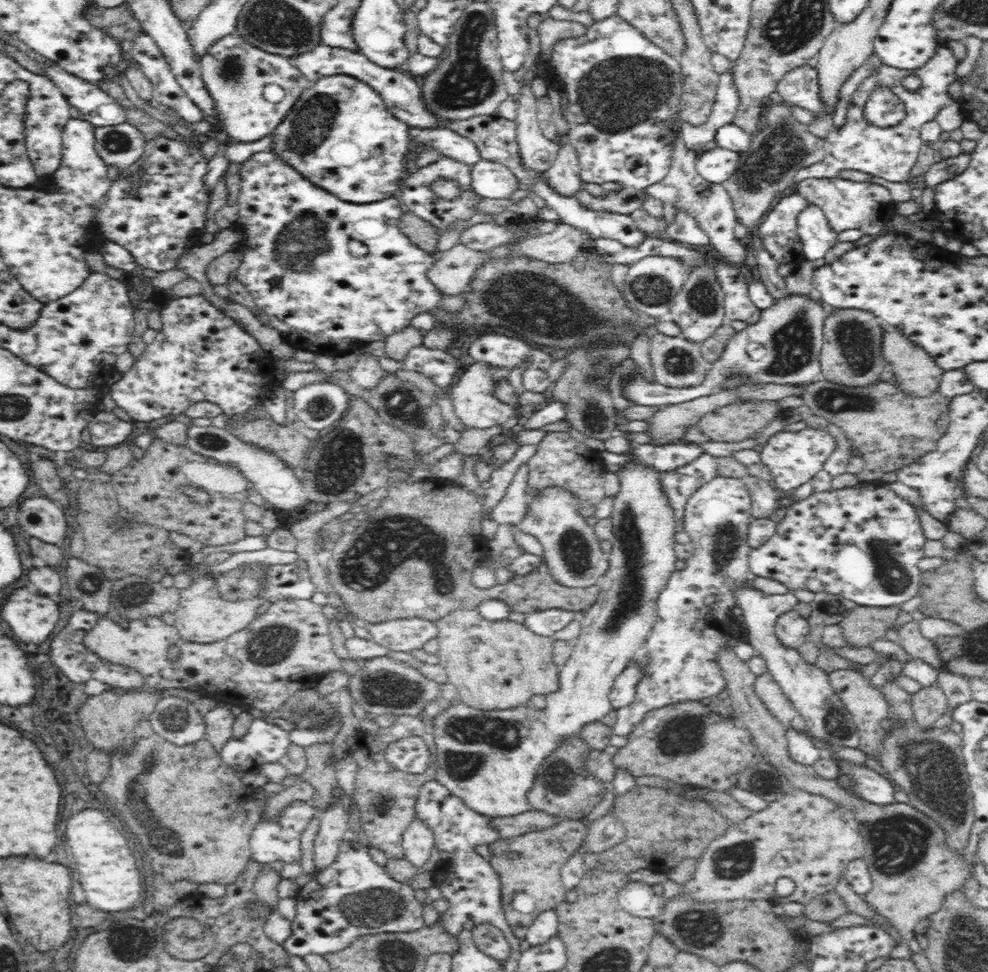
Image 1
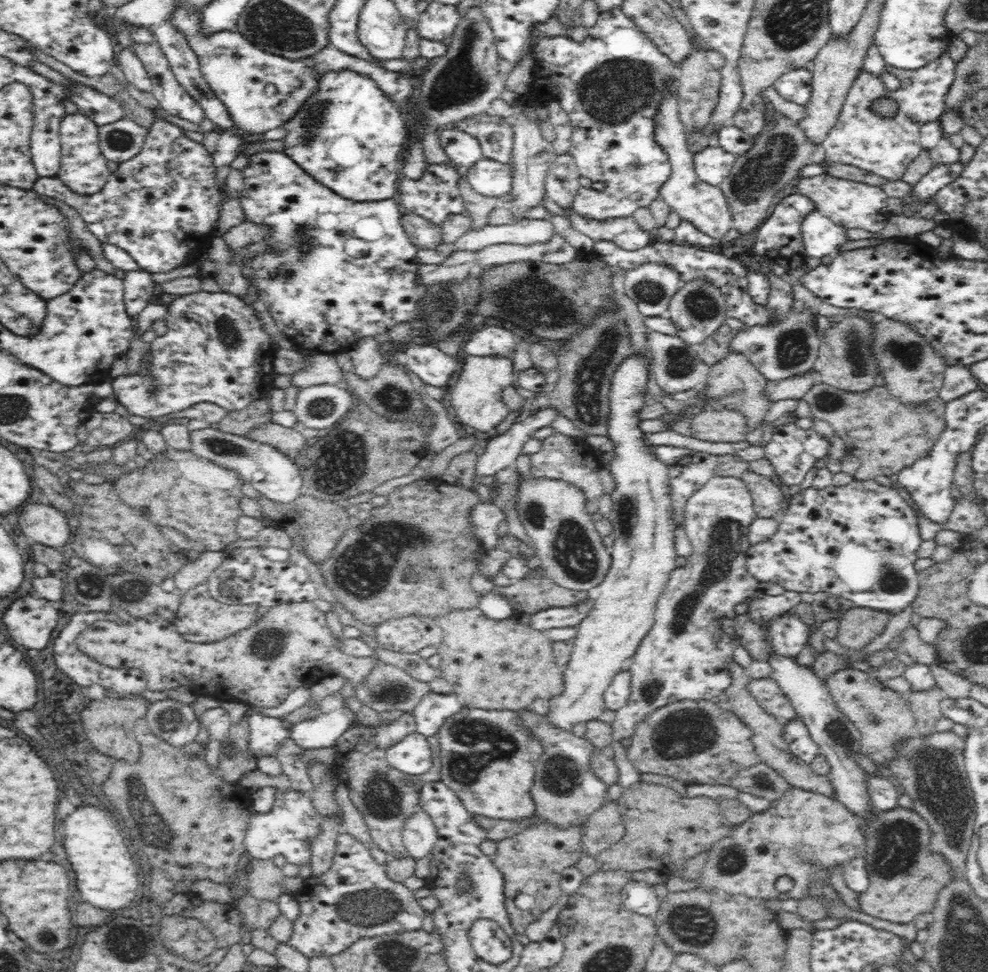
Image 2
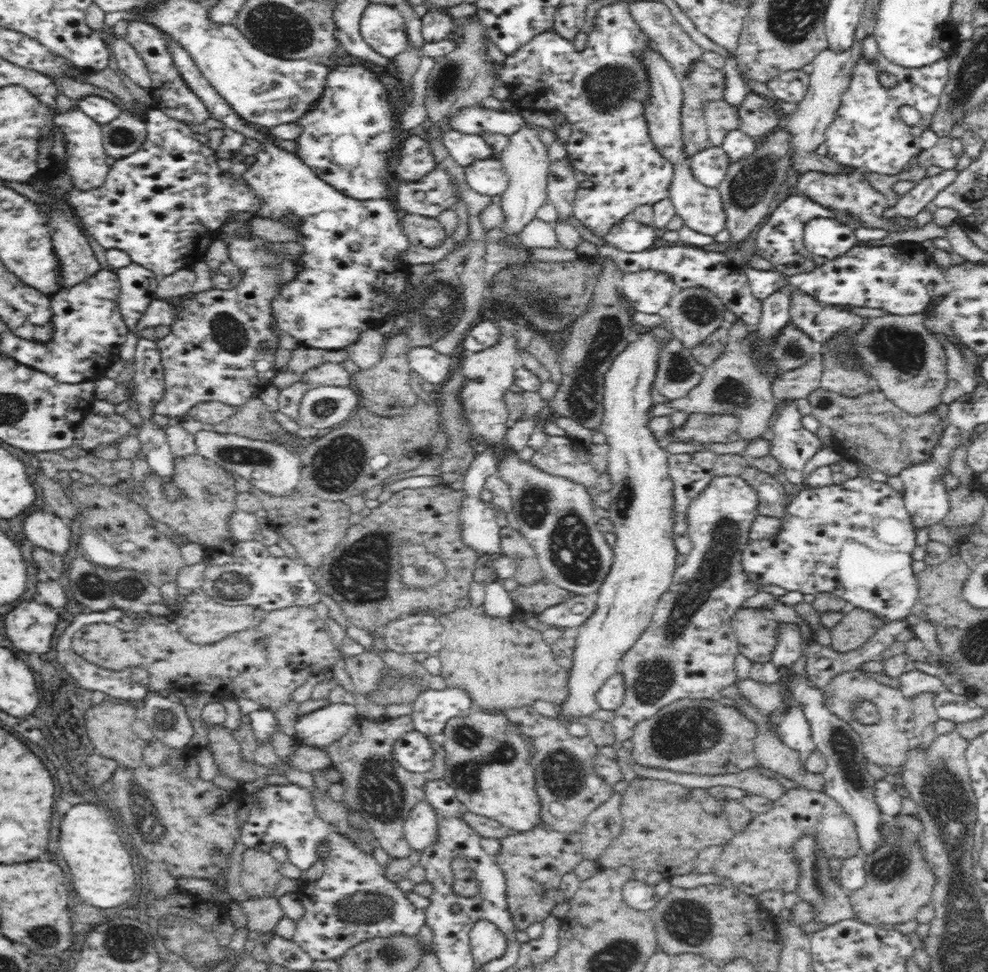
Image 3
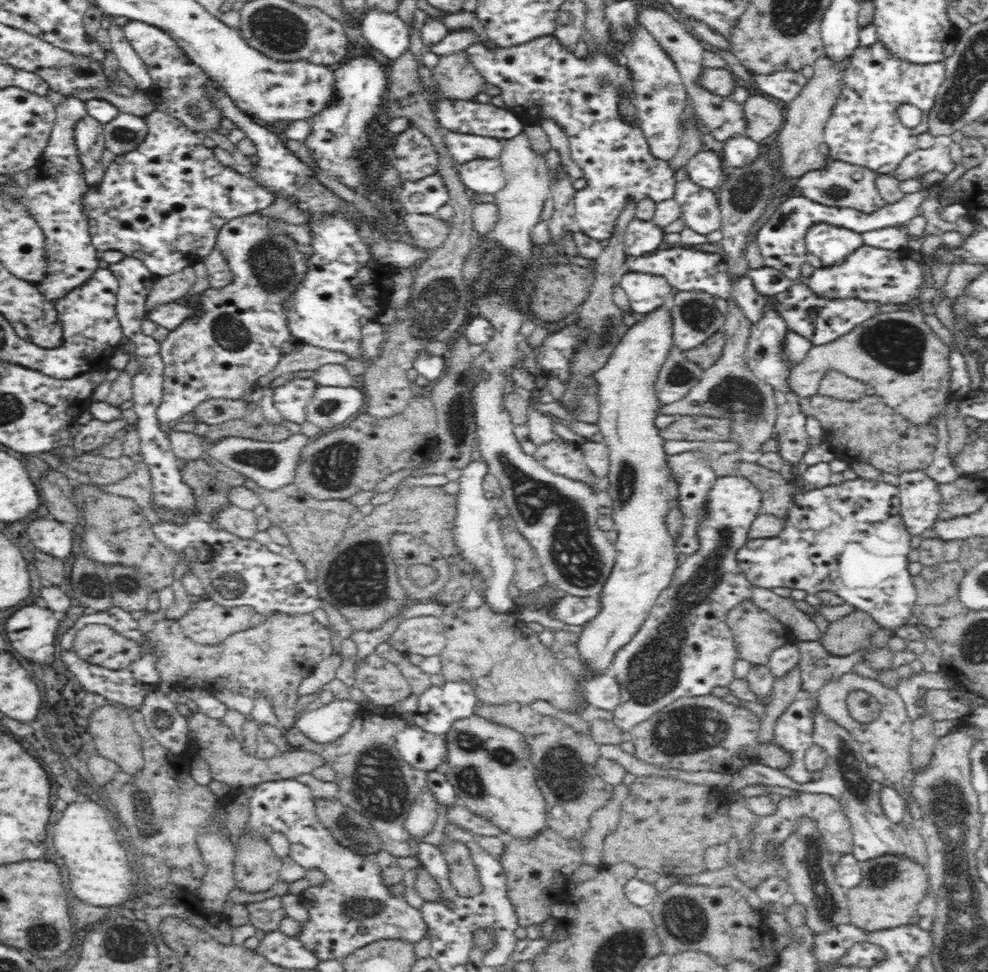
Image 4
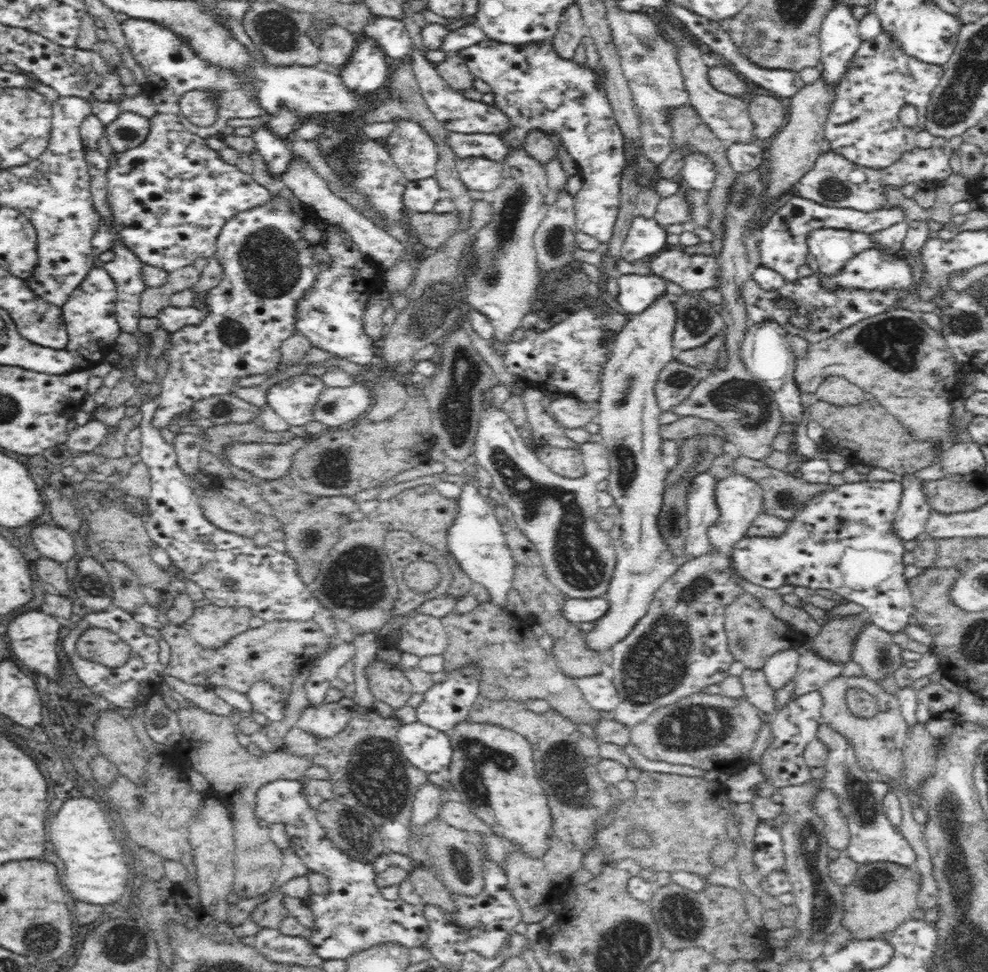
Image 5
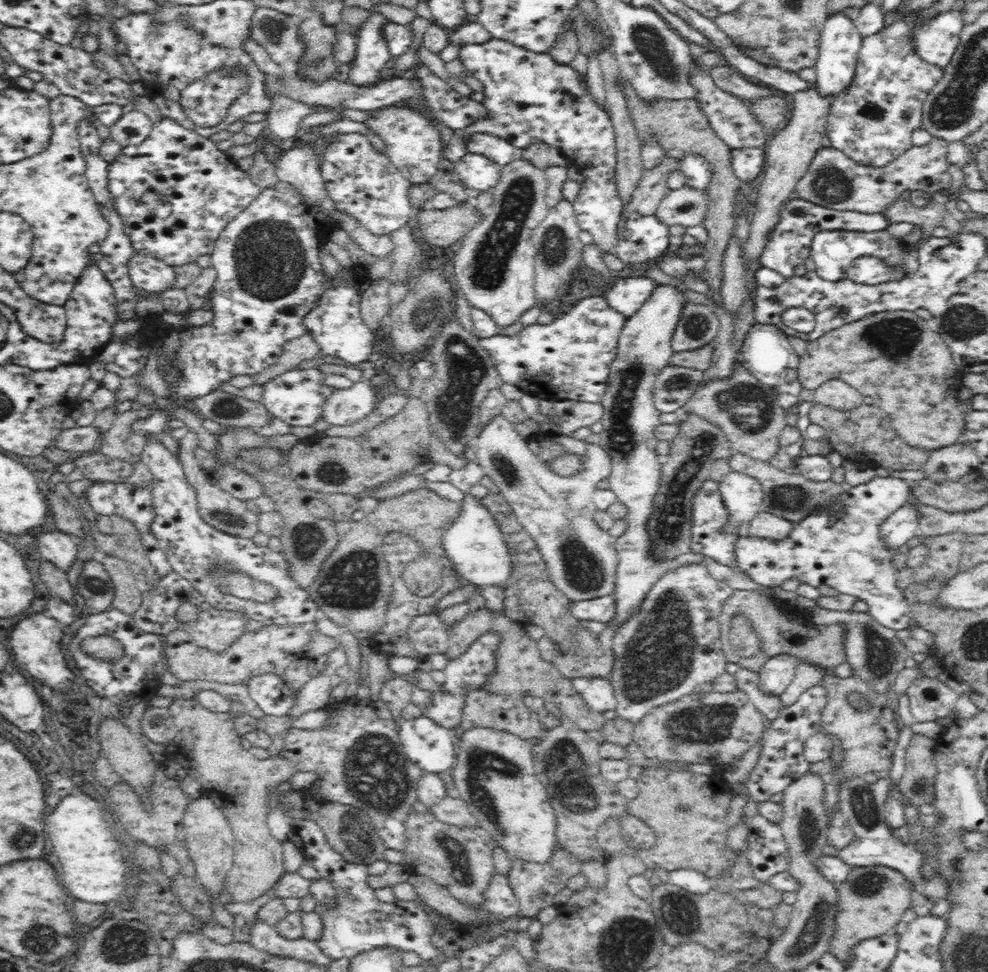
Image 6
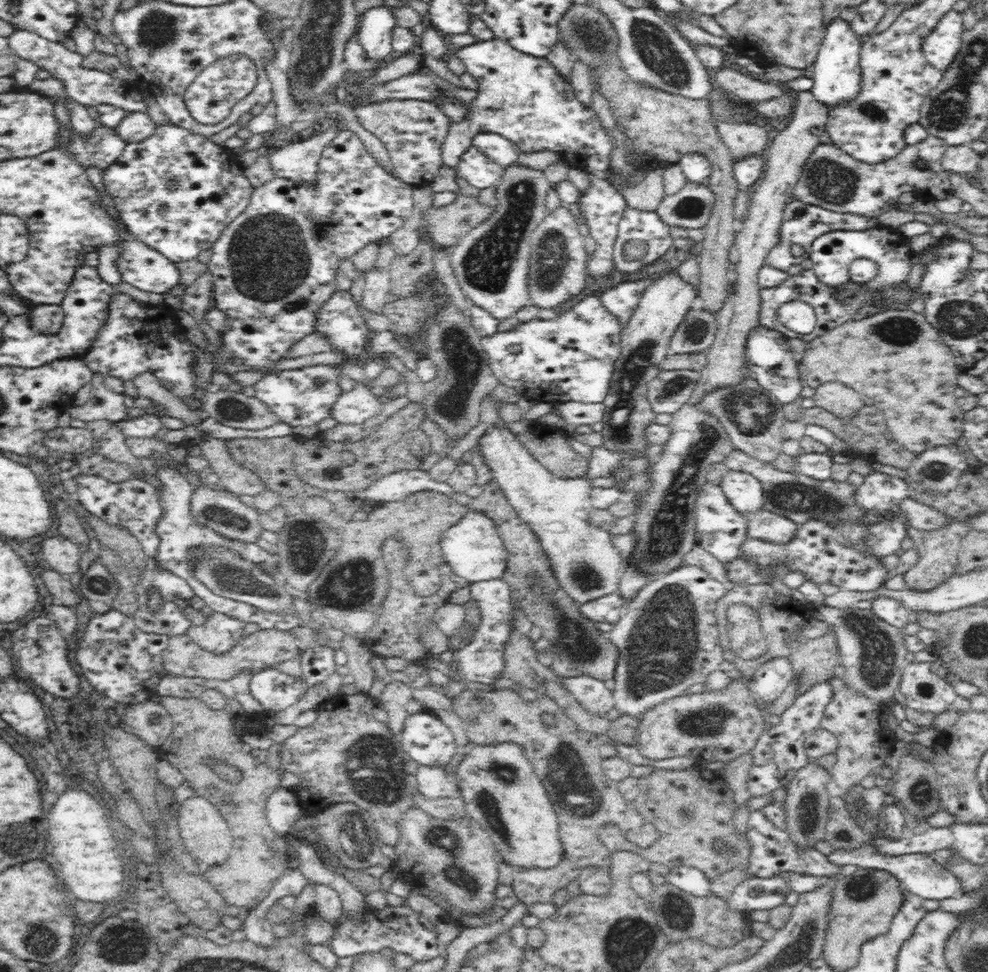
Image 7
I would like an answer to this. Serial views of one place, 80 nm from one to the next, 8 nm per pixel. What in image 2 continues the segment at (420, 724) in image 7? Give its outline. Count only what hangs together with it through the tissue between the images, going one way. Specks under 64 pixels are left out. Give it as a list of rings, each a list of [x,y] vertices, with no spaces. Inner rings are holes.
[[[416,730],[386,748],[385,757],[394,768],[409,775],[424,774],[432,768],[430,743]]]

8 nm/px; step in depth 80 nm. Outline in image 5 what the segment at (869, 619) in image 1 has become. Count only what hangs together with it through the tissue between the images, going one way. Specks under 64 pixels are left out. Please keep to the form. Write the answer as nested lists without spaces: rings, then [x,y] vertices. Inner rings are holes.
[[[865,614],[832,619],[821,627],[820,634],[814,640],[808,641],[818,656],[832,662],[846,663],[851,660],[853,642],[862,632],[864,624],[870,621]]]

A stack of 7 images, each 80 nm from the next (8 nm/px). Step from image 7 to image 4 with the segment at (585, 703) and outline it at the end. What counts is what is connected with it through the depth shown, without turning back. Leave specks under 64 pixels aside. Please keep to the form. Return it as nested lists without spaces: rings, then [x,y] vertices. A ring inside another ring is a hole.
[[[596,675],[583,684],[585,700],[596,710],[613,711],[621,701],[621,688],[614,677],[607,675]]]

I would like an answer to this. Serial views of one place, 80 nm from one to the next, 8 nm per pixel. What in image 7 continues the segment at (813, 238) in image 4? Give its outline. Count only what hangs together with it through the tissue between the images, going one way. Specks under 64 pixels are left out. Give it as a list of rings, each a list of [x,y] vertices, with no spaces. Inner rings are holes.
[[[878,226],[871,229],[853,231],[850,229],[832,231],[818,236],[811,246],[810,260],[813,262],[812,270],[818,281],[826,287],[842,291],[848,282],[849,264],[856,259],[868,259],[877,264],[876,278],[864,284],[864,289],[870,292],[885,292],[893,287],[904,285],[909,280],[908,274],[912,268],[910,259],[914,252],[910,249],[910,238],[900,234],[893,227]]]

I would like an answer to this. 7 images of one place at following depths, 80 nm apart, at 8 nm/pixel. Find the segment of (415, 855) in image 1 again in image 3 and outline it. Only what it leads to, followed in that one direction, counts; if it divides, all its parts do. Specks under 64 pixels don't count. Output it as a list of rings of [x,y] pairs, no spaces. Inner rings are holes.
[[[426,799],[416,803],[403,822],[404,837],[410,848],[422,852],[427,846],[434,844],[437,822],[436,811]]]

